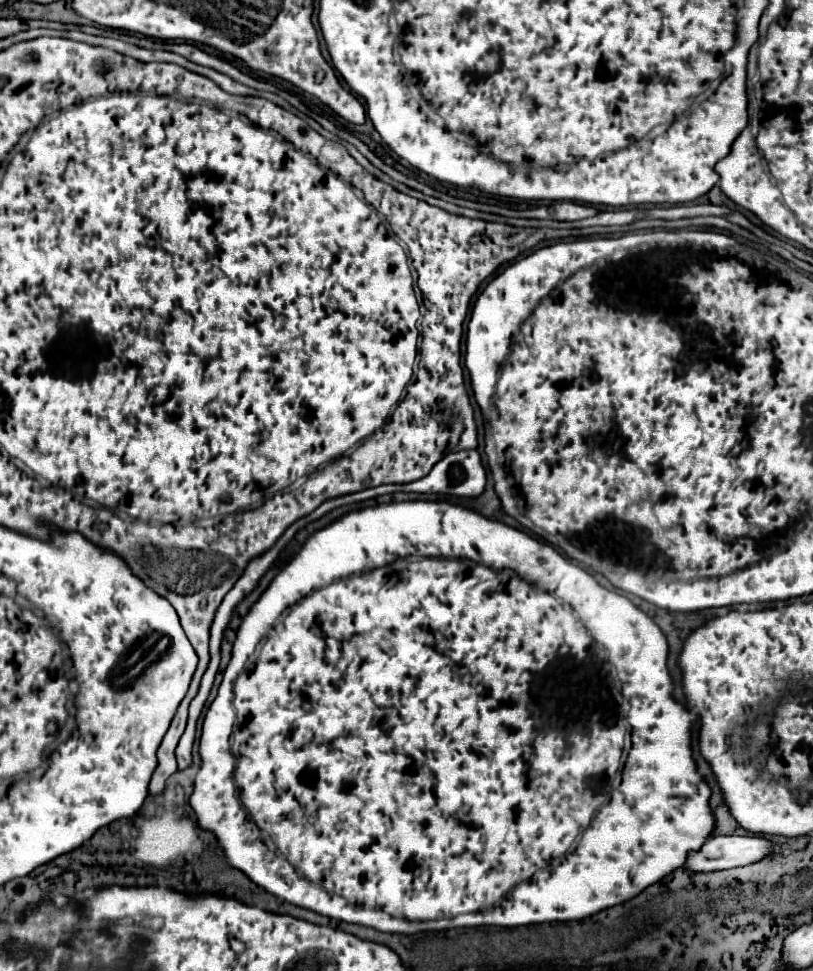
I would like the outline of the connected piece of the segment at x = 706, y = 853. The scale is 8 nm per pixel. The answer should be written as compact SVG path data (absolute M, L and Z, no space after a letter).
M718 835L710 837L698 851L690 851L684 867L694 873L708 873L720 869L732 869L750 865L772 849L770 841L764 837L738 837L738 835Z

